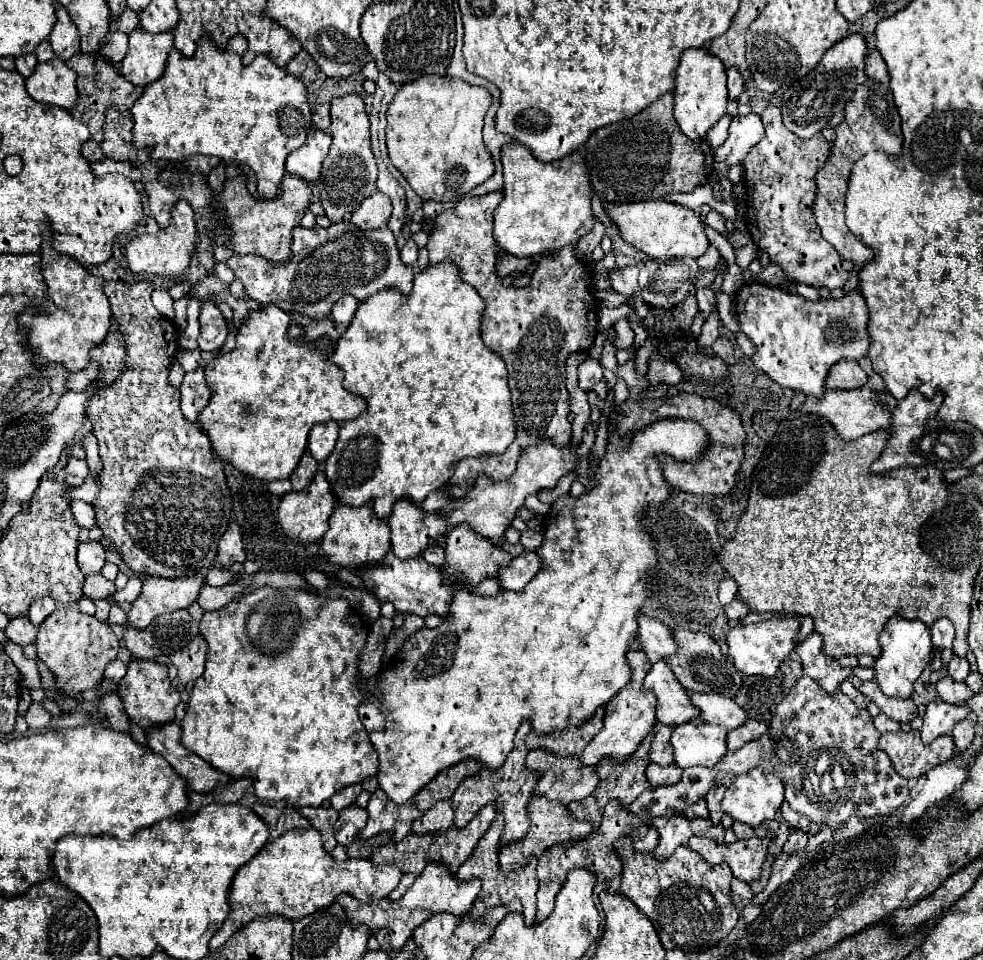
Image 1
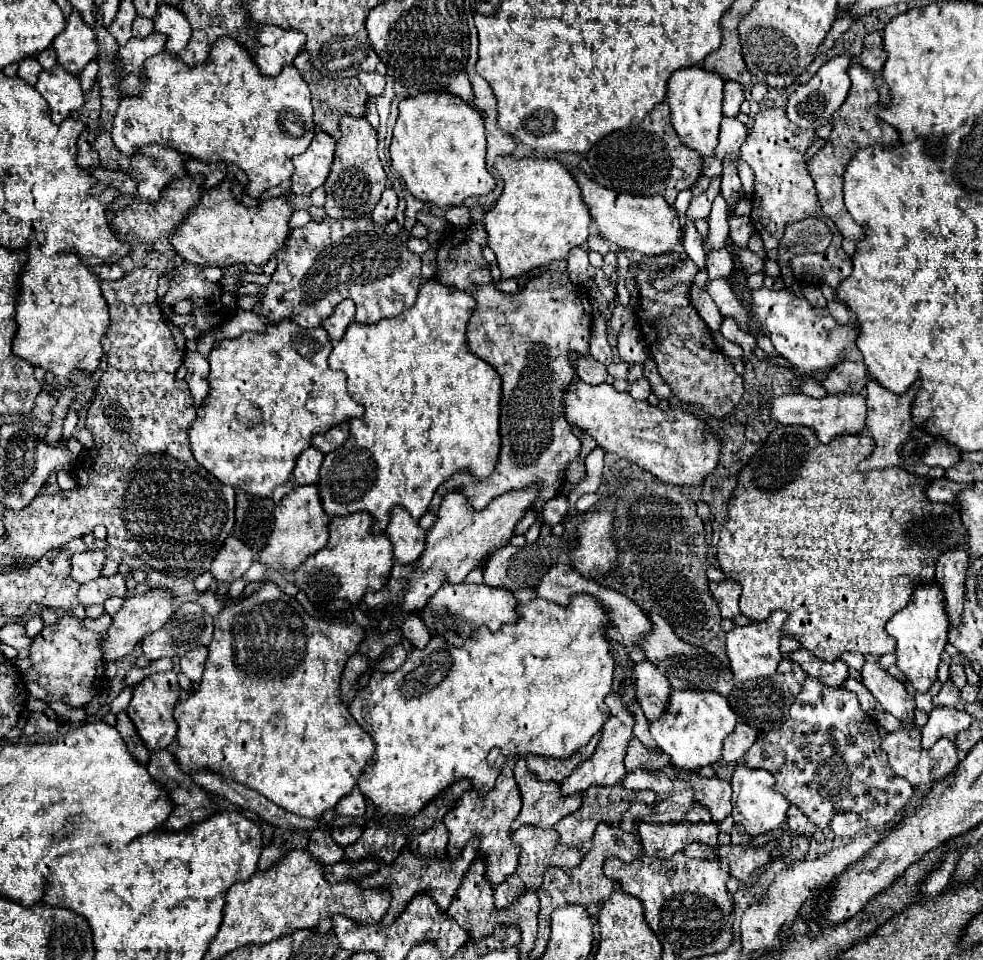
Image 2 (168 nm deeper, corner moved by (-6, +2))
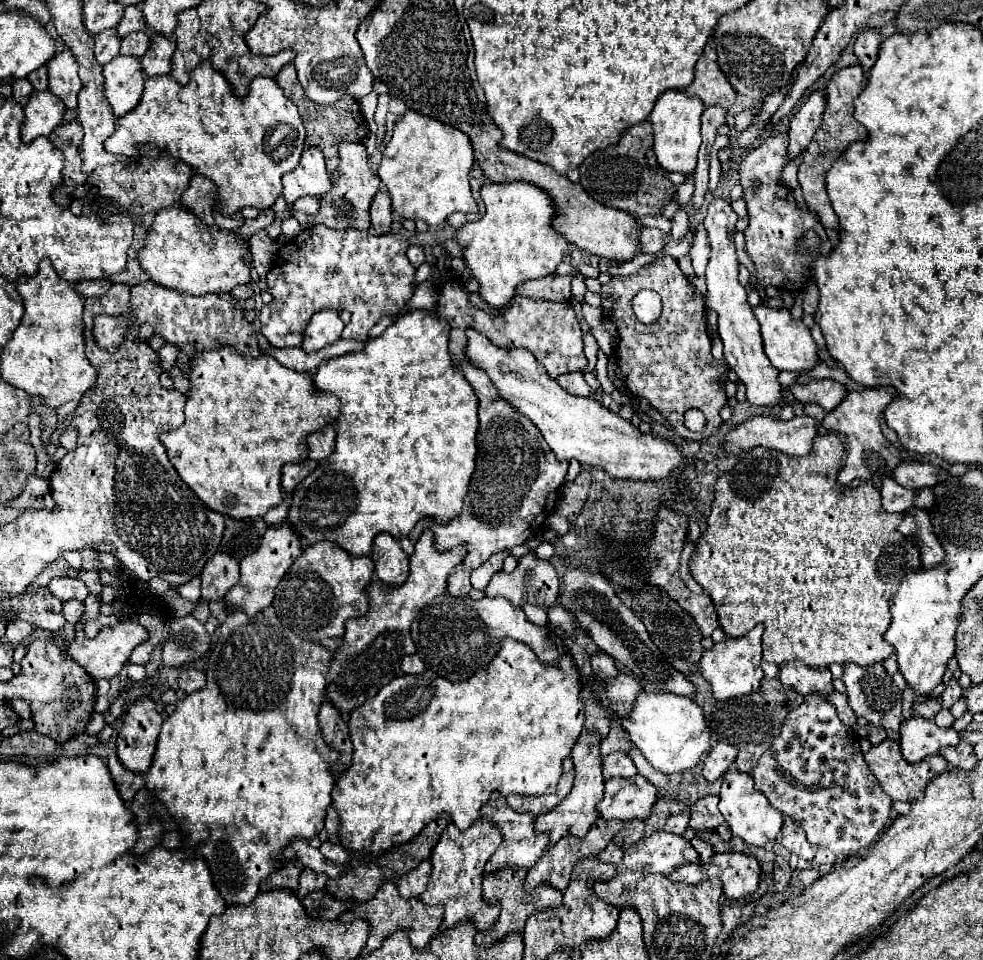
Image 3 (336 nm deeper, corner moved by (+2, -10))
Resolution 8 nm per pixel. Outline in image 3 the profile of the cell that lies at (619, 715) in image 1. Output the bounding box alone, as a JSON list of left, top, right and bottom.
[534,740,604,848]

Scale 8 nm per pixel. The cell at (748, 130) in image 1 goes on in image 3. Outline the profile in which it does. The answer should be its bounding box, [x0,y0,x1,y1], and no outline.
[704,200,782,408]

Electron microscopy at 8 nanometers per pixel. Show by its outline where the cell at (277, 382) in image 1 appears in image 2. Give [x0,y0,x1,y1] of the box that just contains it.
[190,320,364,496]

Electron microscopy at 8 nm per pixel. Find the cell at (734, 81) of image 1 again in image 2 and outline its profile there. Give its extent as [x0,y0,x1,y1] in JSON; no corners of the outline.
[724,80,744,116]

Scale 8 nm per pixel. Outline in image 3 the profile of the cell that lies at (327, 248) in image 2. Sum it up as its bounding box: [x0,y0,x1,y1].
[260,224,416,348]

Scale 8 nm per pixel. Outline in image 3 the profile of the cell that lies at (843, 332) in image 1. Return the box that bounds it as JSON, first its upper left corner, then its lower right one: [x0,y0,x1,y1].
[754,304,818,372]

